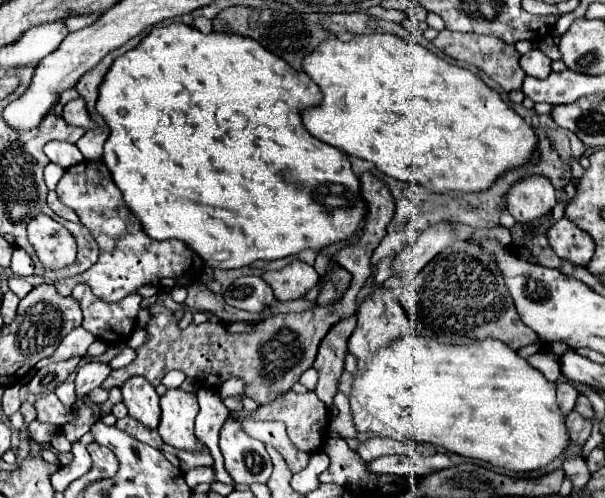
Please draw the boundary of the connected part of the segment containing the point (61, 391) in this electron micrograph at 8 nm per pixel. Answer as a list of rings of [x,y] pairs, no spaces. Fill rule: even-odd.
[[[64,382],[56,388],[55,394],[67,409],[71,409],[77,400],[74,382]]]

